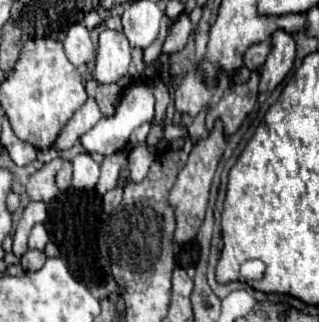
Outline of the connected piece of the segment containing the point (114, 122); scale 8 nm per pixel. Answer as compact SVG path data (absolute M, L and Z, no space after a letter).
M134 82L132 86L124 88L122 92L122 100L116 106L116 112L112 116L102 116L98 120L98 124L94 128L90 128L82 138L82 146L86 148L86 152L100 152L100 154L114 154L118 150L122 150L128 144L130 134L136 130L136 126L142 126L144 122L154 118L154 96L148 88L146 82Z

